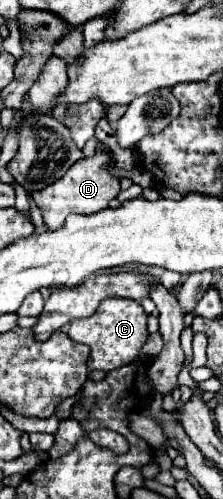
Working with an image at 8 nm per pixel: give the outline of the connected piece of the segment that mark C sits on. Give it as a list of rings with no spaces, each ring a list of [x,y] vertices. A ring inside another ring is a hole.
[[[106,299],[100,303],[98,311],[88,317],[88,319],[74,319],[68,329],[68,337],[84,343],[90,347],[90,357],[88,357],[88,369],[100,369],[100,371],[112,371],[118,367],[124,367],[132,363],[142,345],[148,339],[146,331],[146,319],[148,315],[144,313],[142,305],[134,299]]]

